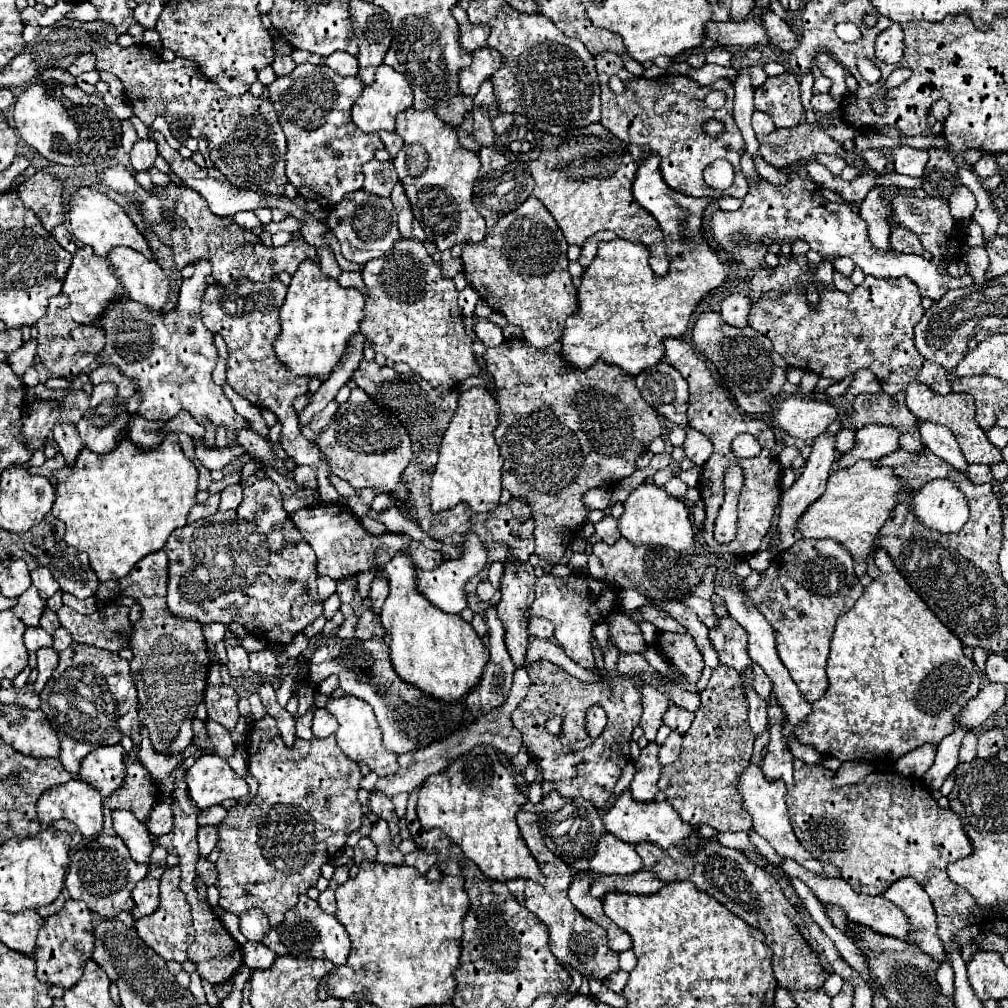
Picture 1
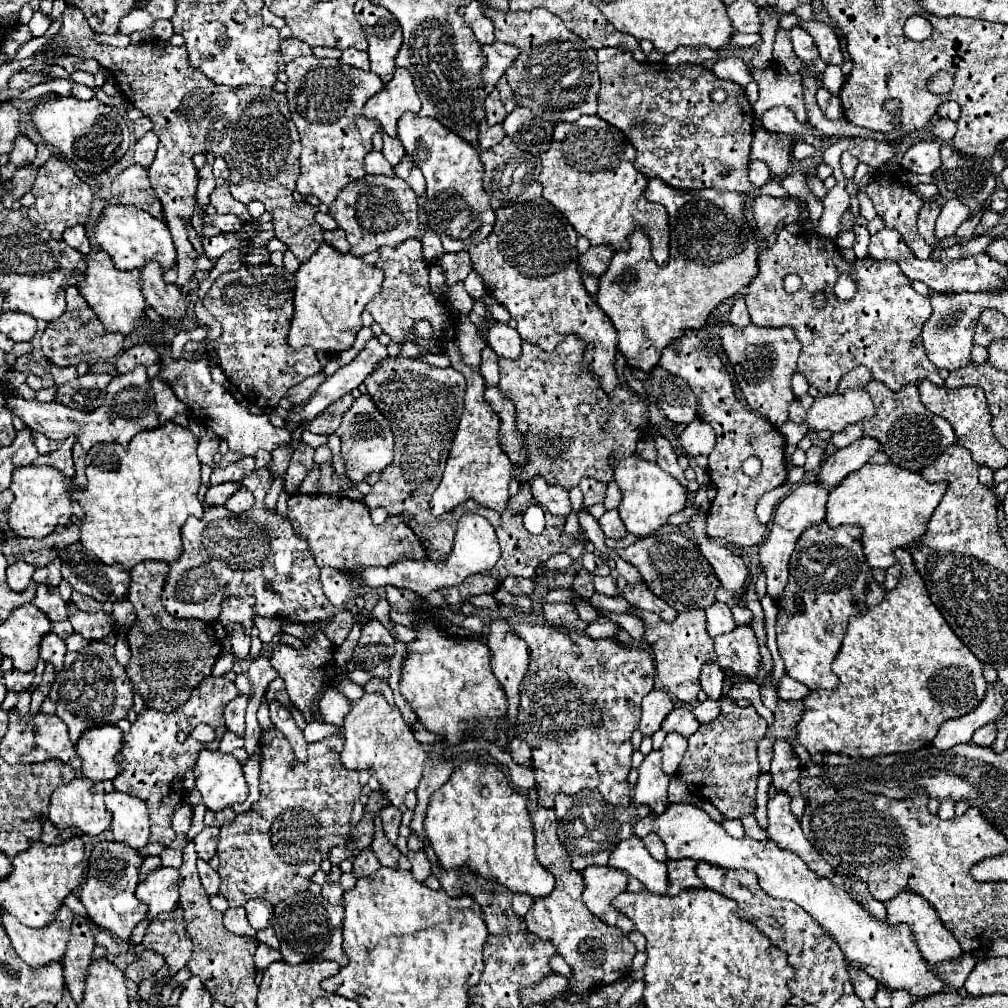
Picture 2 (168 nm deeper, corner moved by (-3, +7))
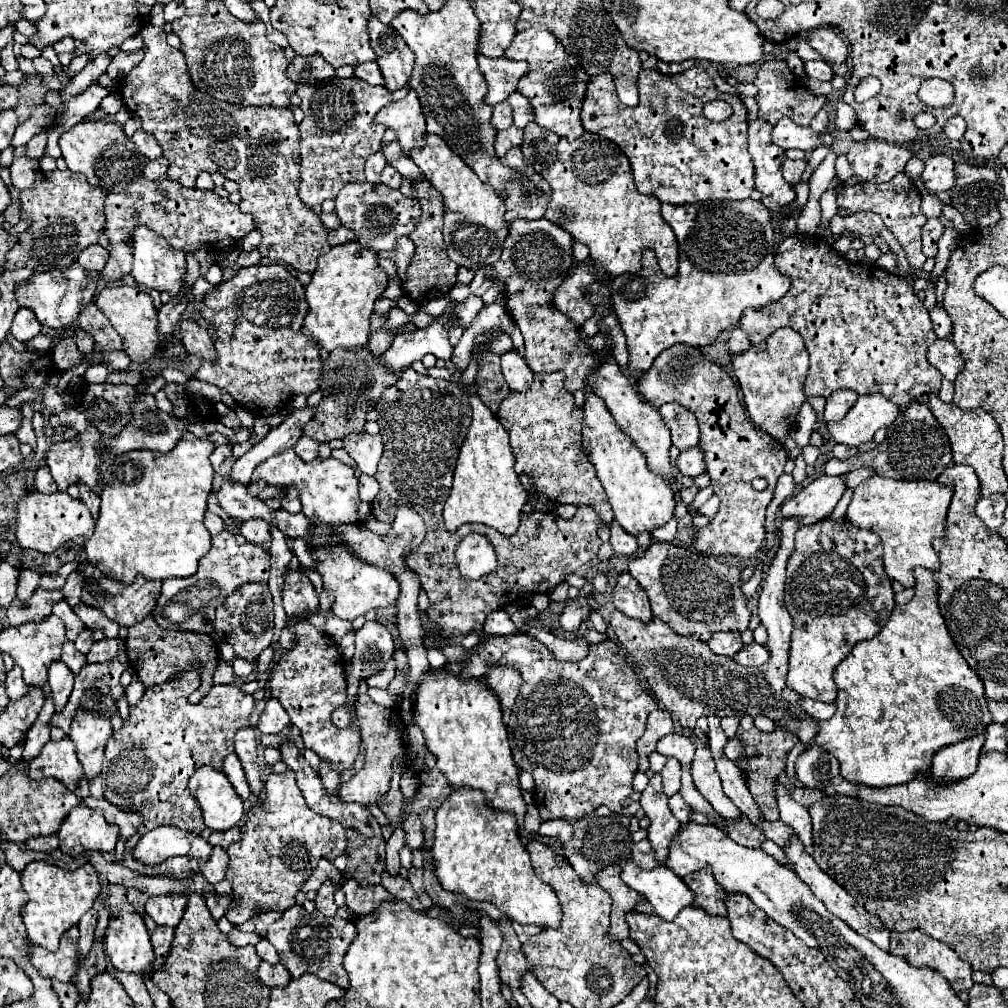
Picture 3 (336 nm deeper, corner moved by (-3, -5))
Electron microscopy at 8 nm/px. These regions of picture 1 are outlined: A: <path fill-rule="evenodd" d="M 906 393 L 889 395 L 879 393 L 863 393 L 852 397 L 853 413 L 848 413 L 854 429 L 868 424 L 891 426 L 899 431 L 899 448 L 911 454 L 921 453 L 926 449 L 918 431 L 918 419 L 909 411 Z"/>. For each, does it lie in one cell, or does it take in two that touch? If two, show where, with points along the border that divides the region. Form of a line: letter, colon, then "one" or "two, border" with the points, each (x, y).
A: one

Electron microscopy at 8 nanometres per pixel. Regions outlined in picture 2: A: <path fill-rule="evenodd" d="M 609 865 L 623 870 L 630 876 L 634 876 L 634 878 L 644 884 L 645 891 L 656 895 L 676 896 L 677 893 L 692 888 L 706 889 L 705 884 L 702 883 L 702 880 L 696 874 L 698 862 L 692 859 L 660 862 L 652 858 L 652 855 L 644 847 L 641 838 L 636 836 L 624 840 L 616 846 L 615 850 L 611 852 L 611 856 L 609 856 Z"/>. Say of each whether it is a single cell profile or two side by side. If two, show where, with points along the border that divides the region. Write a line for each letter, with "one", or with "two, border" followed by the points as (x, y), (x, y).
A: two, border (667, 861), (667, 878), (667, 894)

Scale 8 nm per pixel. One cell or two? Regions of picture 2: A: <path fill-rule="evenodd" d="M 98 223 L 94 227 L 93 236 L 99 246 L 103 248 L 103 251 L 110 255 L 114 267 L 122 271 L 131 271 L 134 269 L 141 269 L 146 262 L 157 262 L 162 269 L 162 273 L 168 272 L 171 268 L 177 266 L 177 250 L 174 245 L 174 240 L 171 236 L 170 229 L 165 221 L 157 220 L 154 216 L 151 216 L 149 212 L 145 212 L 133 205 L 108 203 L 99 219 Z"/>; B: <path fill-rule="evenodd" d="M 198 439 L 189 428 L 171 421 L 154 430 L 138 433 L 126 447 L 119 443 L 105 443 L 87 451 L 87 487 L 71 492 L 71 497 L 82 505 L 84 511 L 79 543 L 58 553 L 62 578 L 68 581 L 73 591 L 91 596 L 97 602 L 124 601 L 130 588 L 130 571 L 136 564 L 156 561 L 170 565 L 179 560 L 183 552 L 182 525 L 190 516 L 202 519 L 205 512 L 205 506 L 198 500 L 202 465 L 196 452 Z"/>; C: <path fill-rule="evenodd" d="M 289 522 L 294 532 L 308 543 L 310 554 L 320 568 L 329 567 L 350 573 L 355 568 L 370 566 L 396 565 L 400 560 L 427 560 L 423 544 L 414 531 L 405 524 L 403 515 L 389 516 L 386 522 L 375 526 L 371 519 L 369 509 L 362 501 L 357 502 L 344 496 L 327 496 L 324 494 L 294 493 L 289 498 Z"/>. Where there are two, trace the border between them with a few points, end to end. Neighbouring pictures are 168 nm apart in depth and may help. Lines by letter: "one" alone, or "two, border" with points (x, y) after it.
A: one
B: two, border (79, 543), (89, 549), (104, 563), (110, 565), (118, 564), (129, 571)
C: one

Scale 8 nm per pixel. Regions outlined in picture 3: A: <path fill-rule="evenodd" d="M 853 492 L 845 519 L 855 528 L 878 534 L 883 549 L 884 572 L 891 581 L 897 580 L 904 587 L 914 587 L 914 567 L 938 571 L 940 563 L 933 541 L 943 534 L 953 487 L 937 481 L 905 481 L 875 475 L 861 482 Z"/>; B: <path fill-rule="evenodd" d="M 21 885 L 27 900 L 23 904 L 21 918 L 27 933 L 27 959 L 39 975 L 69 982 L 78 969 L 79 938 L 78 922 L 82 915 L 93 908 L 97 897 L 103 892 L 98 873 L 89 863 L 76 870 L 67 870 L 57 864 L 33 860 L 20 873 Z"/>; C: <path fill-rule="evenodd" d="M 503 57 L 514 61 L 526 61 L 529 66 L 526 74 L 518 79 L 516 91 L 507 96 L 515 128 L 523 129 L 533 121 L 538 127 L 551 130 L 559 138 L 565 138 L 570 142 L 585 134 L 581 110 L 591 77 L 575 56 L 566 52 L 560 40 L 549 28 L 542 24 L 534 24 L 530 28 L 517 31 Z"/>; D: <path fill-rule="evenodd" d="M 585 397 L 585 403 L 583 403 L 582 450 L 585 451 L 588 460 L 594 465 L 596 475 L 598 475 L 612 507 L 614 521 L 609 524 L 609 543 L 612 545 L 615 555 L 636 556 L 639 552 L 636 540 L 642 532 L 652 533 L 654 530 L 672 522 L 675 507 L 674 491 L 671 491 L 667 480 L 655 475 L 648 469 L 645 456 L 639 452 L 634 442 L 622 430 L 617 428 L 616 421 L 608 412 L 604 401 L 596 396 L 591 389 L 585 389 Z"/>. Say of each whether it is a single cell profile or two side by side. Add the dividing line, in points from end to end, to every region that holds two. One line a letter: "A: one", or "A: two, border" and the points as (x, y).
A: one
B: two, border (76, 925), (72, 925), (60, 937), (58, 946), (53, 951), (34, 943), (29, 943)
C: two, border (514, 91), (521, 93), (528, 100), (533, 120)
D: two, border (615, 519), (629, 535), (636, 538)

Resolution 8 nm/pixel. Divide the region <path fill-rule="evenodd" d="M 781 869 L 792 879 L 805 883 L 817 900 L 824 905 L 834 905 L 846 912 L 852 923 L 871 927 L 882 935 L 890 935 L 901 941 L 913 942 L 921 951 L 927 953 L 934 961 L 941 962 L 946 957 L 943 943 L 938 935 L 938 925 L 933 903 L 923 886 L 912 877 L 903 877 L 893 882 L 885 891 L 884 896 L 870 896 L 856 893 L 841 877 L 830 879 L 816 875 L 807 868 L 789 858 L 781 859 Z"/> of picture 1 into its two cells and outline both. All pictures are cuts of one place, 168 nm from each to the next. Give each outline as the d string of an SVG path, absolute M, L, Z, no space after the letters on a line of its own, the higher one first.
M789 858L781 859L781 869L783 869L789 879L799 879L801 882L805 883L822 904L842 908L842 910L846 912L846 916L851 924L862 924L866 927L871 927L874 931L878 931L879 934L890 935L890 937L895 937L901 941L910 942L911 927L907 915L905 915L898 906L895 906L895 903L891 903L891 901L887 900L885 896L870 896L864 893L856 893L841 877L830 879L816 875Z
M903 877L893 882L884 896L907 915L911 927L910 942L934 961L941 962L946 951L938 935L933 903L923 886L912 877Z

